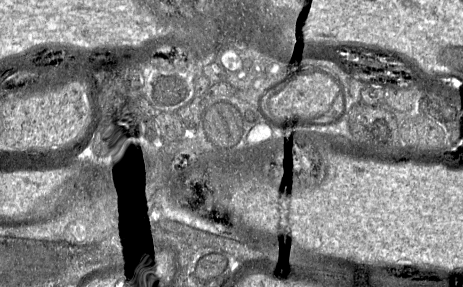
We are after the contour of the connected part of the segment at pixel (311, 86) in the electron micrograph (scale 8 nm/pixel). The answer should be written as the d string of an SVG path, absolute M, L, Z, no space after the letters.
M316 70L290 77L282 84L276 85L271 95L266 98L266 109L273 116L287 121L319 120L325 117L341 93L340 84L327 72Z

